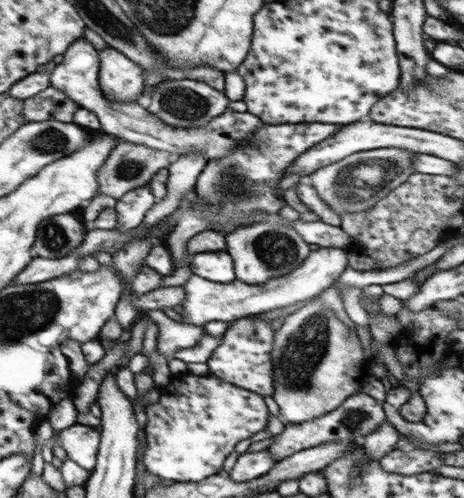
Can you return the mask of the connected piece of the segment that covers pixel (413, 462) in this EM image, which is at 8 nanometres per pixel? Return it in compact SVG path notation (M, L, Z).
M394 449L385 454L380 460L379 465L392 474L401 474L402 476L414 476L422 472L430 472L441 467L441 453L432 450L403 450Z

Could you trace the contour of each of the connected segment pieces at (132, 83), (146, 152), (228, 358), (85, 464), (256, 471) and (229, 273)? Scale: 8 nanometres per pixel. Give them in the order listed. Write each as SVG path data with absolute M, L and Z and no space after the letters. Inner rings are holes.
M107 46L98 53L99 85L109 101L137 102L145 91L143 68L119 50Z
M128 141L124 144L118 143L106 163L102 165L98 173L98 190L96 195L108 195L119 199L126 192L144 186L151 181L151 178L162 168L172 164L173 156L167 152L151 149L149 146L128 146Z
M247 315L229 323L227 331L222 336L222 344L215 348L214 353L206 362L209 373L220 380L234 384L238 388L254 392L260 396L274 394L274 365L272 365L272 347L274 329L271 321L261 320L259 315Z
M79 423L66 428L56 436L52 436L51 448L58 444L67 452L67 458L78 466L92 471L97 461L97 452L101 442L99 428L90 428Z
M266 450L239 454L230 470L230 480L250 482L264 476L278 461Z
M202 251L190 258L192 274L226 284L236 280L232 257L226 251Z

